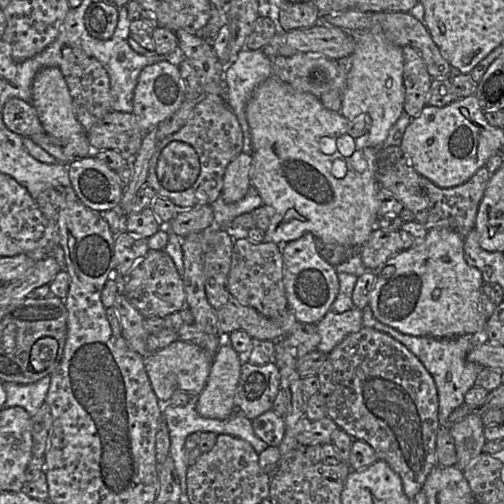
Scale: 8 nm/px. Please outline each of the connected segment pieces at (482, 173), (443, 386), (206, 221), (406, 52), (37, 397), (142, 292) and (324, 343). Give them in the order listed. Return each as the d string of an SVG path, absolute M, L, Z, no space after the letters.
M400 146L380 147L376 156L376 178L380 190L390 192L427 230L446 228L458 233L461 237L466 237L475 227L478 207L490 176L487 167L483 166L463 184L440 188L415 171Z
M385 325L386 334L404 344L425 366L427 371L433 377L438 391L438 420L440 426L449 426L449 415L457 407L465 403L465 395L469 389L475 385L475 380L484 368L482 365L469 362L467 354L480 341L488 341L482 339L483 336L462 335L457 337L428 337L428 336L412 336L401 333L400 331Z
M200 205L178 212L171 220L171 231L181 238L214 226L211 205Z
M411 46L402 47L404 57L403 82L405 86L404 112L412 119L427 105L432 83L426 65L419 52Z
M46 376L31 384L4 383L6 391L5 408L19 406L24 408L30 416L37 413L50 386L50 376Z
M150 250L125 276L124 296L144 318L165 318L179 312L186 305L186 293L182 276L179 275L172 258L164 250Z
M358 308L335 313L329 310L315 325L321 337L317 350L329 353L349 334L358 332L362 327L362 311Z

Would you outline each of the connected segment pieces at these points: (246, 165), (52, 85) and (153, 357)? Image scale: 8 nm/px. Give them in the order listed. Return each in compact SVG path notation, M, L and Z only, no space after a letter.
M243 151L228 164L220 195L225 203L235 203L246 196L251 187L251 165L252 155Z
M45 67L39 70L32 83L32 101L38 118L47 134L58 138L64 147L64 153L74 158L86 158L93 147L88 140L87 132L76 118L72 97L66 80L58 67Z
M176 340L146 357L144 366L156 397L165 404L177 392L184 392L190 397L198 397L205 387L213 360L214 358L211 358L201 346Z

